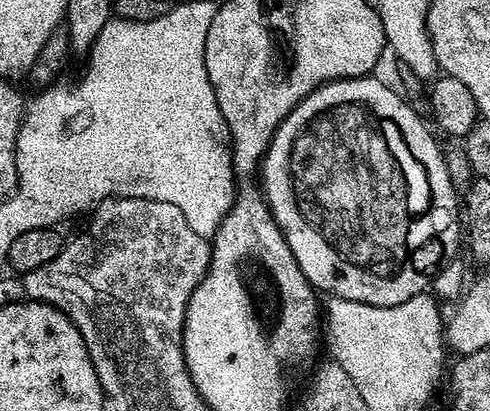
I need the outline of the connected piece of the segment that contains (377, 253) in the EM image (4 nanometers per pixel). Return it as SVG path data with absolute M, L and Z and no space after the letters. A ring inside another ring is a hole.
M376 77L333 79L317 91L310 92L293 107L291 113L280 122L270 141L268 151L264 154L264 162L260 164L258 179L274 221L290 245L290 253L294 253L294 261L298 261L302 273L317 292L329 291L329 296L338 299L389 307L402 305L410 301L410 297L429 290L437 272L445 264L452 262L457 254L455 251L462 247L462 219L458 214L458 196L452 188L451 175L445 163L445 152L442 149L440 151L435 139L428 132L427 125L420 120L419 113L410 104L403 103L386 84L372 78Z

